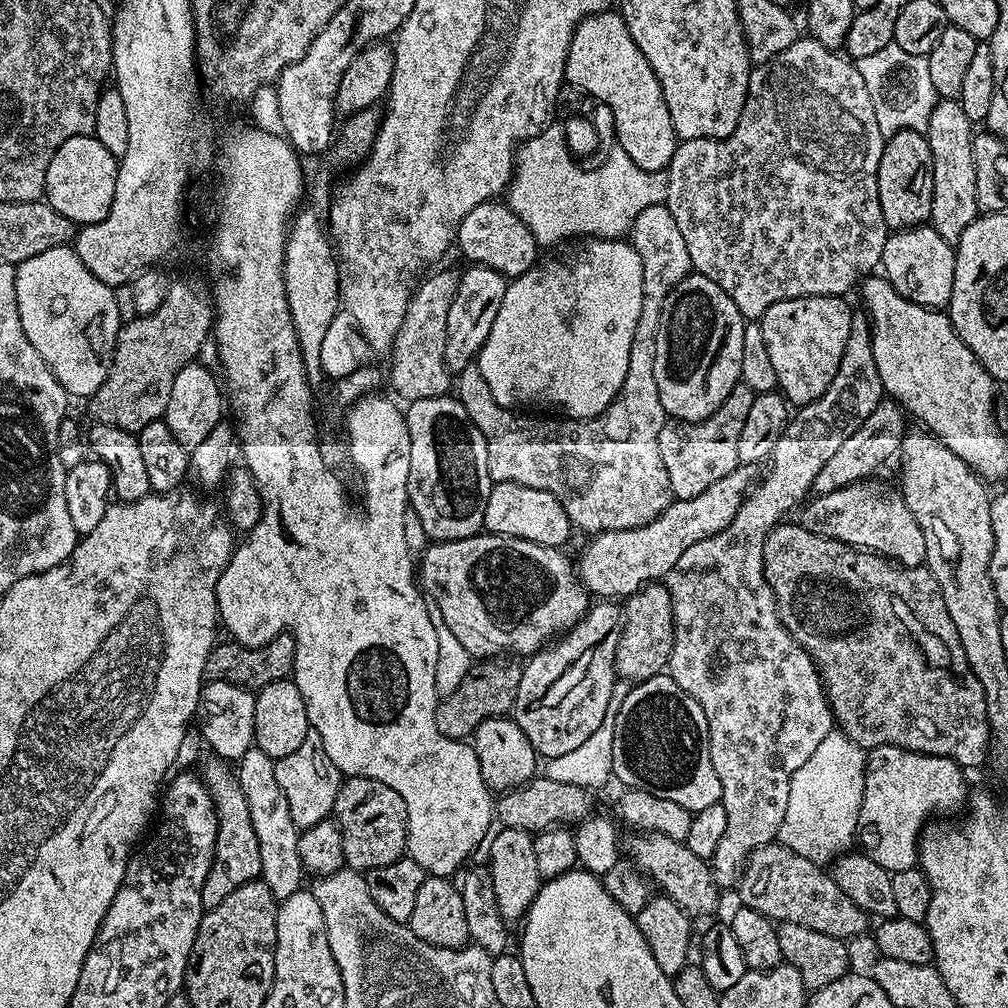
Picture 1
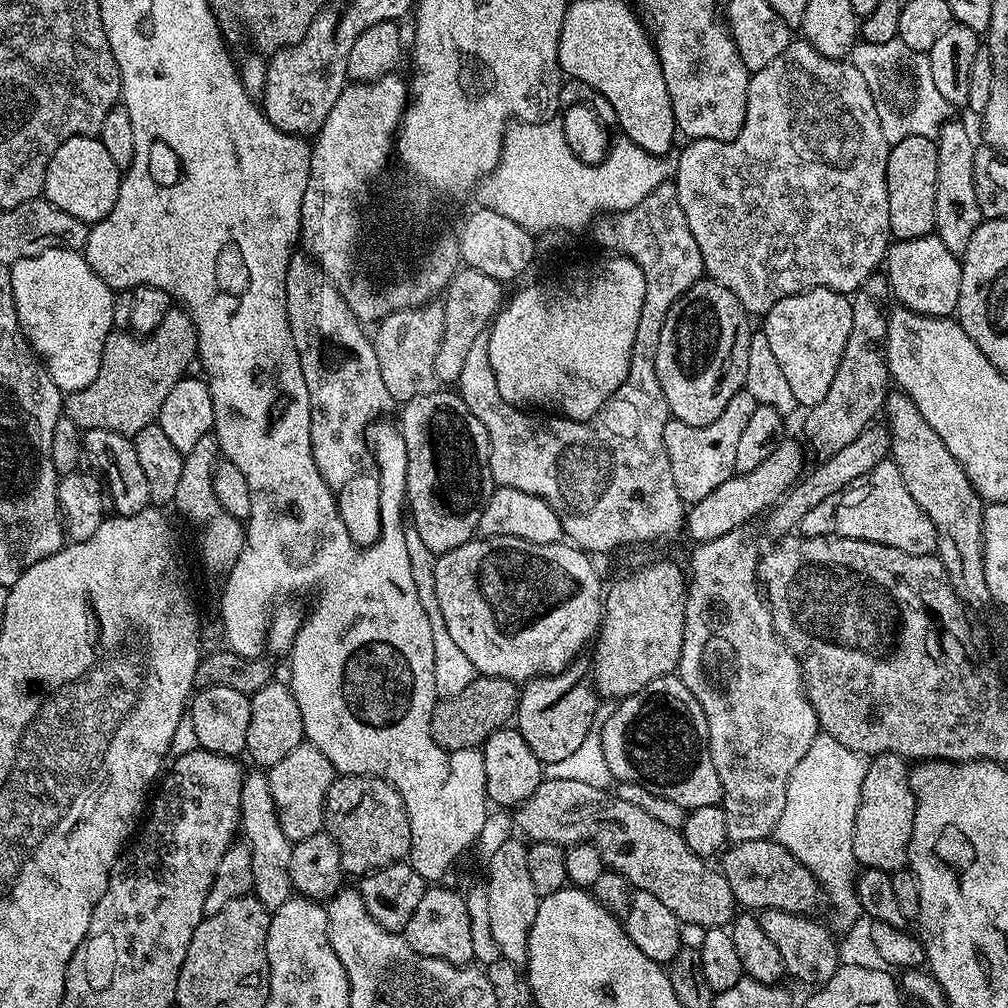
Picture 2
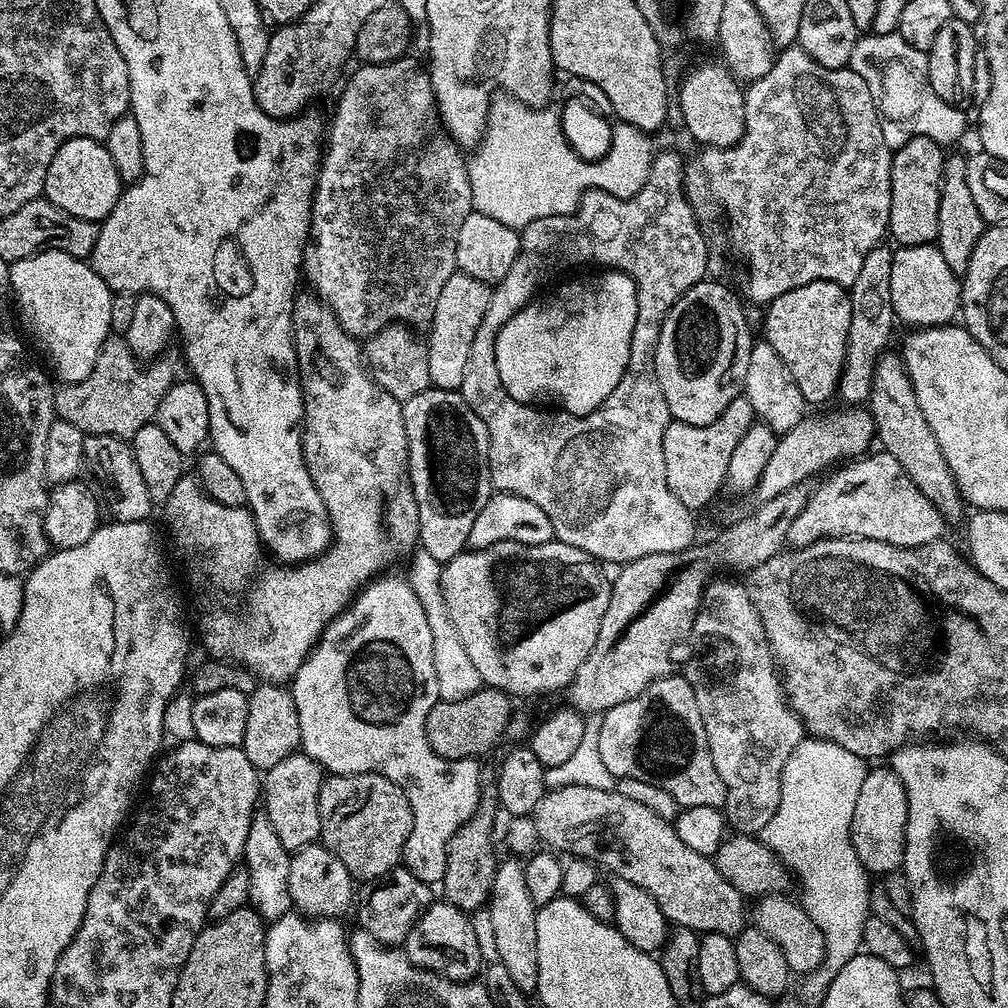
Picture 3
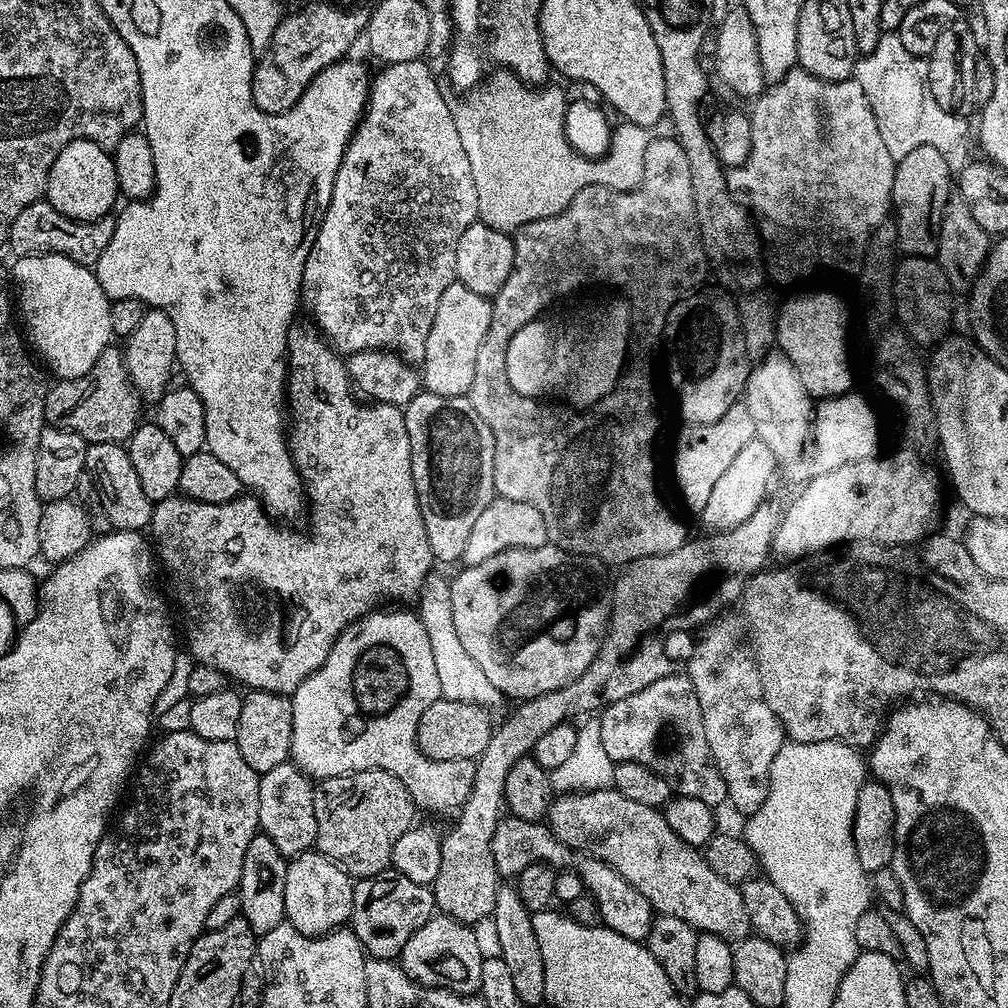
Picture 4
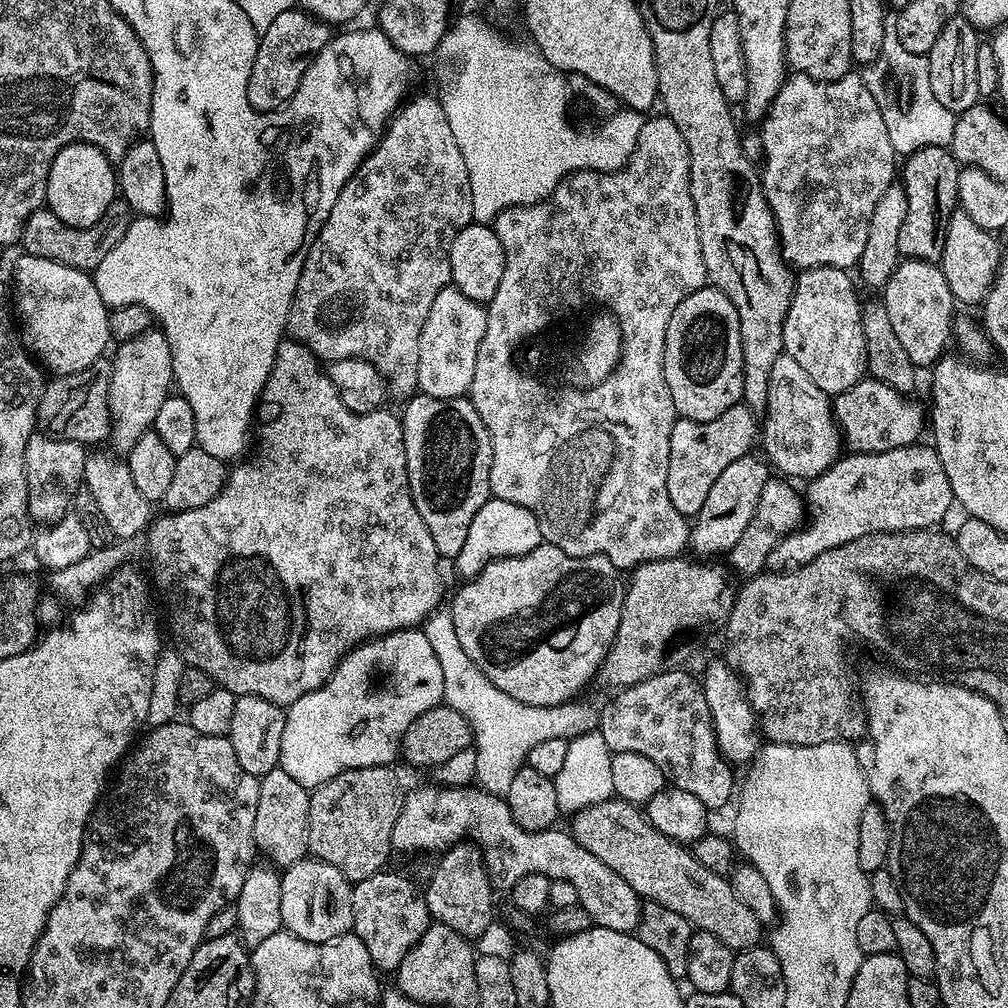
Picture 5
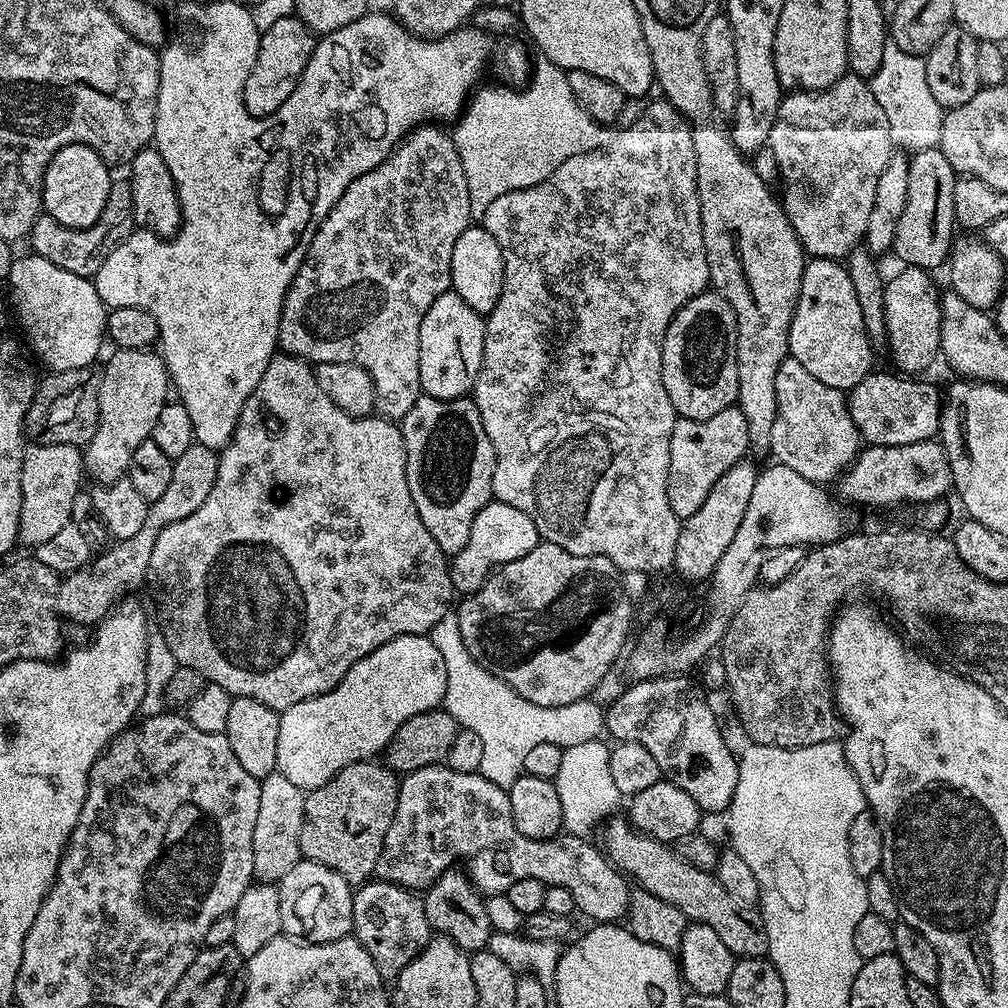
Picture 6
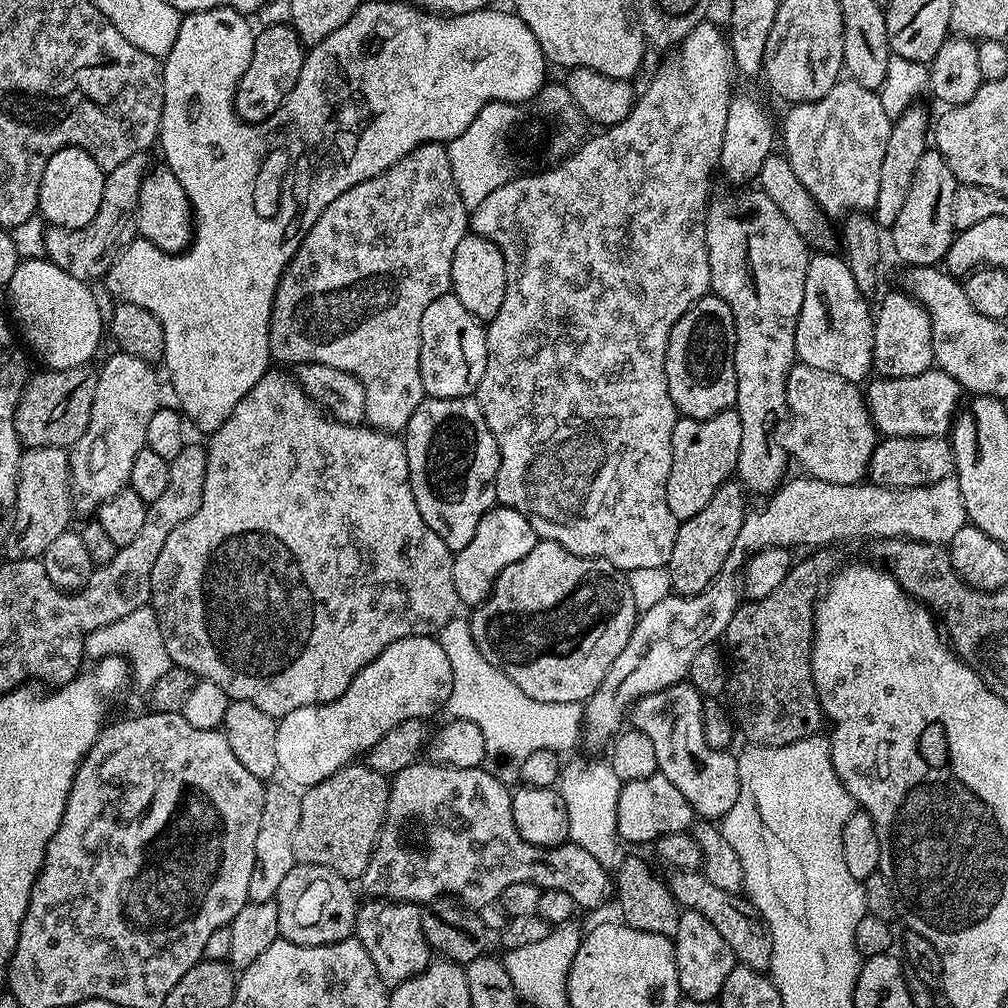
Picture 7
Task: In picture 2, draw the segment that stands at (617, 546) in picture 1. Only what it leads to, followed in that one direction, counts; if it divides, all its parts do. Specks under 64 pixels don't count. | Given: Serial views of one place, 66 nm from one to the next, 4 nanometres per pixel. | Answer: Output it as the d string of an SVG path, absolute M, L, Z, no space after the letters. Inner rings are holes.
M791 438L781 440L774 450L774 454L770 454L770 458L758 462L758 466L754 466L754 470L732 475L729 480L722 482L722 486L718 486L718 490L706 494L706 498L691 505L686 512L686 533L688 532L692 542L713 540L722 538L722 534L740 532L743 524L750 523L759 512L767 513L805 471L805 449L802 447L801 441L797 440L791 440Z

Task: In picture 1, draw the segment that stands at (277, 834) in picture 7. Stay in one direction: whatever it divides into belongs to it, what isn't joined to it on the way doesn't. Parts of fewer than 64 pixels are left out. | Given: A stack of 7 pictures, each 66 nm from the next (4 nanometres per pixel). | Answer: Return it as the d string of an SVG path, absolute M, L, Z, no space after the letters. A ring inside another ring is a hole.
M308 731L306 742L302 742L298 750L276 761L275 774L278 777L278 786L282 786L282 794L286 794L290 818L294 818L297 828L309 828L333 815L342 773L338 766L334 766L334 762L330 762L330 754L326 754L326 746L322 746L322 738L318 738L316 732Z

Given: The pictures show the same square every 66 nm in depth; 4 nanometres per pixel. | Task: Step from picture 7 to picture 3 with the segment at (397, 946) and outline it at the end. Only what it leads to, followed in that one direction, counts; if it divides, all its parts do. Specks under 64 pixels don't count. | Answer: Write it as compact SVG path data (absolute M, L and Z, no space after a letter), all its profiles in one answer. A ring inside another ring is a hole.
M403 866L391 868L373 880L363 881L358 888L358 908L360 904L359 927L365 928L379 944L403 945L404 939L415 926L416 919L433 903L433 889L426 882L414 878Z

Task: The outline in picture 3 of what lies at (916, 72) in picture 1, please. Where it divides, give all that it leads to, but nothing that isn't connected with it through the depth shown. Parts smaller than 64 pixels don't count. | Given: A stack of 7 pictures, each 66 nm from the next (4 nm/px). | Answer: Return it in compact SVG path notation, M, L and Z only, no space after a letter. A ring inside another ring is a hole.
M899 31L864 34L857 39L850 67L870 86L882 126L882 138L890 149L901 148L910 138L925 136L941 146L949 146L964 132L968 120L963 107L947 104L934 94L928 77L928 53L910 46Z

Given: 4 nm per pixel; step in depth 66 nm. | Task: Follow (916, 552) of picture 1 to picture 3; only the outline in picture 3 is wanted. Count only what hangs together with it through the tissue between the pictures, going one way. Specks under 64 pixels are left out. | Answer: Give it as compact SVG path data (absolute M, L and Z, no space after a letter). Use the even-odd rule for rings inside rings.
M876 450L841 468L844 469L833 471L833 476L813 491L798 518L794 518L788 535L792 548L804 548L815 540L833 538L881 540L894 546L917 548L945 535L944 515L914 486L910 474L898 466L898 458L889 452Z

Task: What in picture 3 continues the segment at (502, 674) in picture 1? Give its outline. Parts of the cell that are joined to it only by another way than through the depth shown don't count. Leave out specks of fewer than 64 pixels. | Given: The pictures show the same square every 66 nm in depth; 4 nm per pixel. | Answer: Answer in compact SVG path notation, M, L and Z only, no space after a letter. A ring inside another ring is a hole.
M481 686L474 694L461 700L437 700L426 718L426 742L443 760L474 760L484 755L508 731L508 720L514 711L513 697L507 692Z

